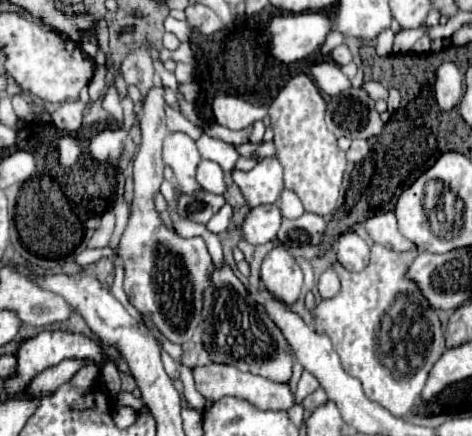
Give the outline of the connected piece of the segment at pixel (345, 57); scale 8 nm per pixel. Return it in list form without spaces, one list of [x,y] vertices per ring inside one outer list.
[[[342,44],[342,46],[336,46],[334,50],[332,50],[332,58],[334,58],[334,62],[336,64],[350,64],[352,62],[352,52],[348,50],[348,46],[346,44]]]

